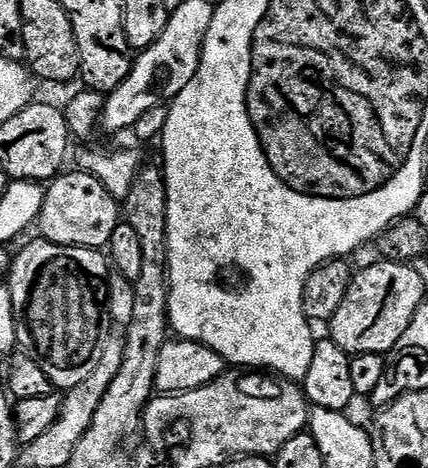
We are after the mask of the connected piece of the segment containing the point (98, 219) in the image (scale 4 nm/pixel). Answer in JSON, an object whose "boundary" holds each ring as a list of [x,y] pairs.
{"boundary":[[[80,170],[72,171],[58,175],[45,191],[41,215],[36,222],[36,227],[41,228],[40,239],[68,248],[104,249],[111,237],[119,231],[119,200],[106,190],[99,178]]]}

